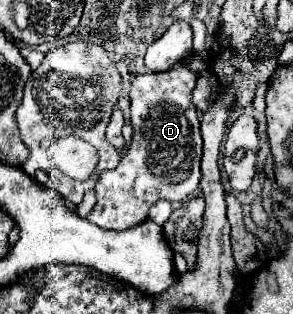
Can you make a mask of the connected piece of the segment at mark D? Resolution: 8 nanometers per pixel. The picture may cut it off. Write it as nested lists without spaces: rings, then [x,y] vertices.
[[[187,55],[183,61],[175,63],[169,71],[163,73],[149,73],[149,75],[139,75],[133,79],[131,87],[131,125],[133,125],[133,137],[127,147],[127,153],[121,157],[119,165],[115,169],[103,171],[95,183],[95,195],[97,203],[93,211],[87,215],[87,219],[103,229],[113,229],[113,231],[125,231],[131,229],[143,221],[147,221],[149,209],[159,201],[181,201],[189,193],[193,193],[199,185],[201,173],[199,173],[199,161],[201,161],[201,135],[199,135],[199,119],[197,119],[197,109],[191,101],[191,93],[195,89],[195,83],[199,75],[189,69],[189,59]]]

